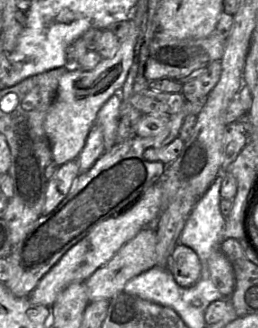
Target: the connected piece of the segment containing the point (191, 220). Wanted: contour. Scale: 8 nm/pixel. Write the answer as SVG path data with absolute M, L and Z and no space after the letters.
M223 170L195 204L180 233L178 243L192 248L200 256L202 266L223 241L225 217L220 211L220 187Z

